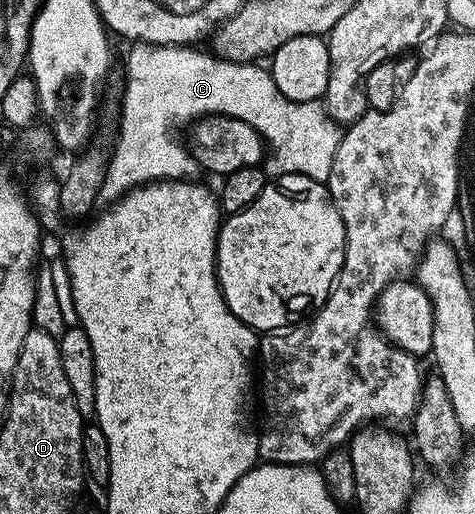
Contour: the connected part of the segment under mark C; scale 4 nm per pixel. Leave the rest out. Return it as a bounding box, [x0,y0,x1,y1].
[101,42,343,204]

